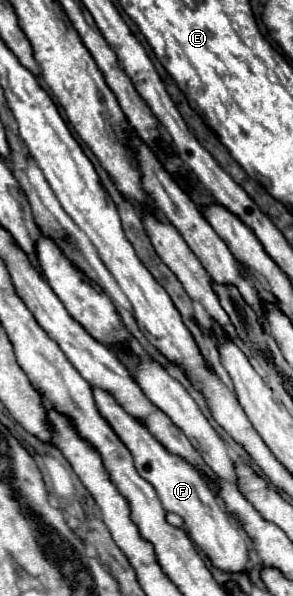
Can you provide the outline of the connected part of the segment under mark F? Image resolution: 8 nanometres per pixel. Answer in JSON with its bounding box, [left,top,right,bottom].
[92,387,250,573]

